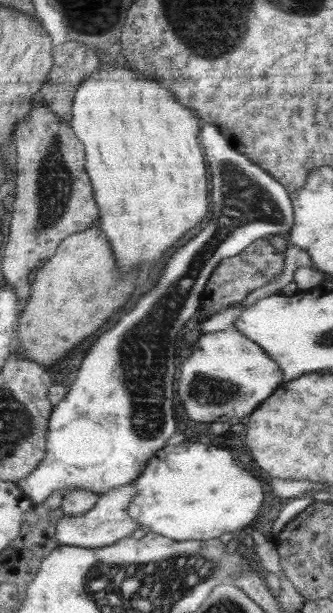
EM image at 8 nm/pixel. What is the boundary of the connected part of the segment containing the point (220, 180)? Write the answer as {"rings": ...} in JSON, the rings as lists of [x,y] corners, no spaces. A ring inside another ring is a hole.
{"rings":[[[203,124],[201,130],[198,133],[198,142],[202,147],[204,154],[204,160],[206,161],[207,168],[209,168],[209,176],[211,176],[211,190],[209,190],[209,196],[211,196],[211,213],[209,213],[209,222],[203,228],[199,230],[193,238],[185,242],[185,244],[179,246],[169,256],[169,259],[165,262],[162,273],[156,282],[156,285],[145,292],[143,296],[139,297],[137,303],[133,305],[127,313],[123,314],[117,320],[117,324],[113,325],[113,328],[109,328],[107,332],[103,332],[91,347],[87,350],[87,353],[81,360],[79,370],[77,370],[77,376],[73,380],[73,383],[68,386],[65,397],[63,400],[57,402],[54,406],[54,411],[50,416],[49,430],[47,431],[47,454],[43,459],[43,462],[26,478],[17,482],[22,488],[22,491],[35,503],[42,503],[47,500],[47,496],[53,492],[53,490],[59,490],[63,494],[69,491],[71,488],[79,488],[94,492],[95,494],[103,494],[109,492],[113,488],[117,488],[123,484],[131,483],[135,480],[136,476],[140,475],[140,472],[144,469],[147,461],[154,452],[157,452],[160,448],[165,446],[165,441],[173,432],[175,432],[175,420],[171,418],[173,416],[173,402],[171,396],[173,396],[173,388],[171,382],[173,382],[173,376],[175,376],[175,348],[173,348],[173,342],[175,342],[175,334],[179,332],[179,328],[183,326],[183,322],[188,320],[191,316],[196,315],[198,306],[200,305],[200,296],[211,271],[218,265],[218,262],[227,257],[235,256],[239,254],[249,243],[255,239],[263,238],[267,235],[278,235],[282,238],[287,238],[289,229],[293,225],[293,211],[288,192],[281,186],[274,178],[271,178],[263,169],[255,164],[251,164],[247,157],[237,154],[229,144],[227,139],[223,138],[215,126],[211,124]]]}

